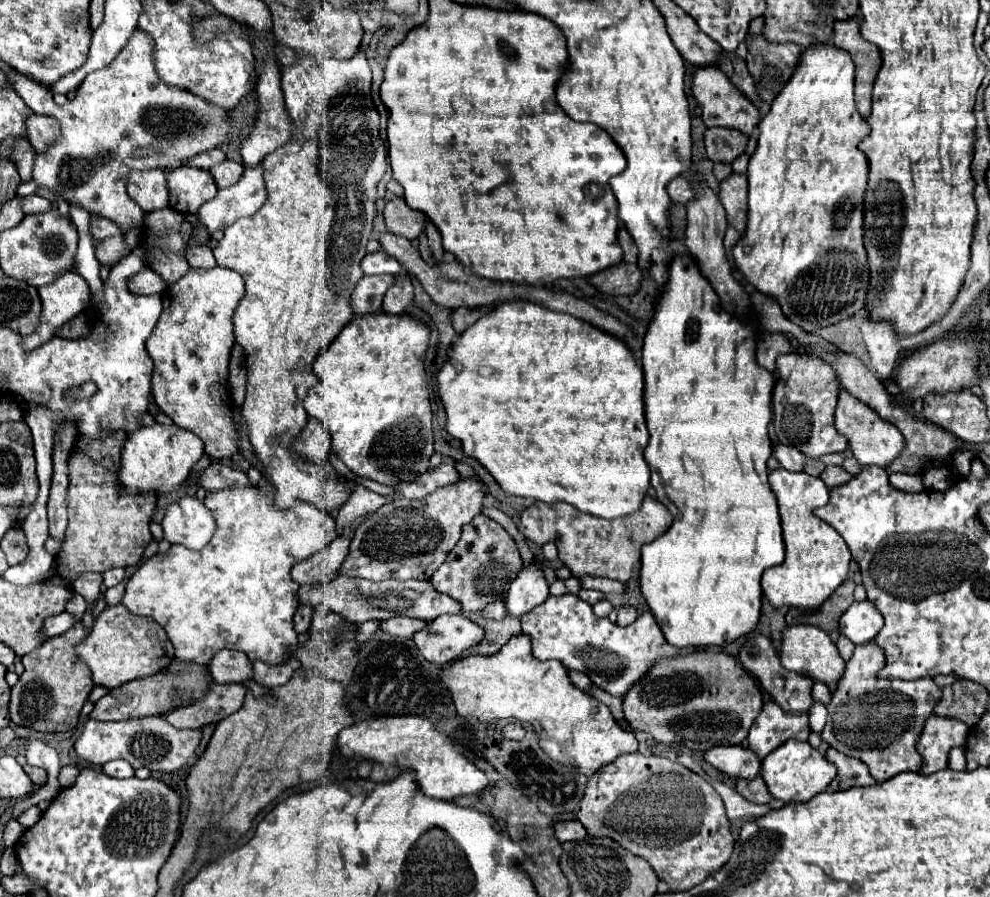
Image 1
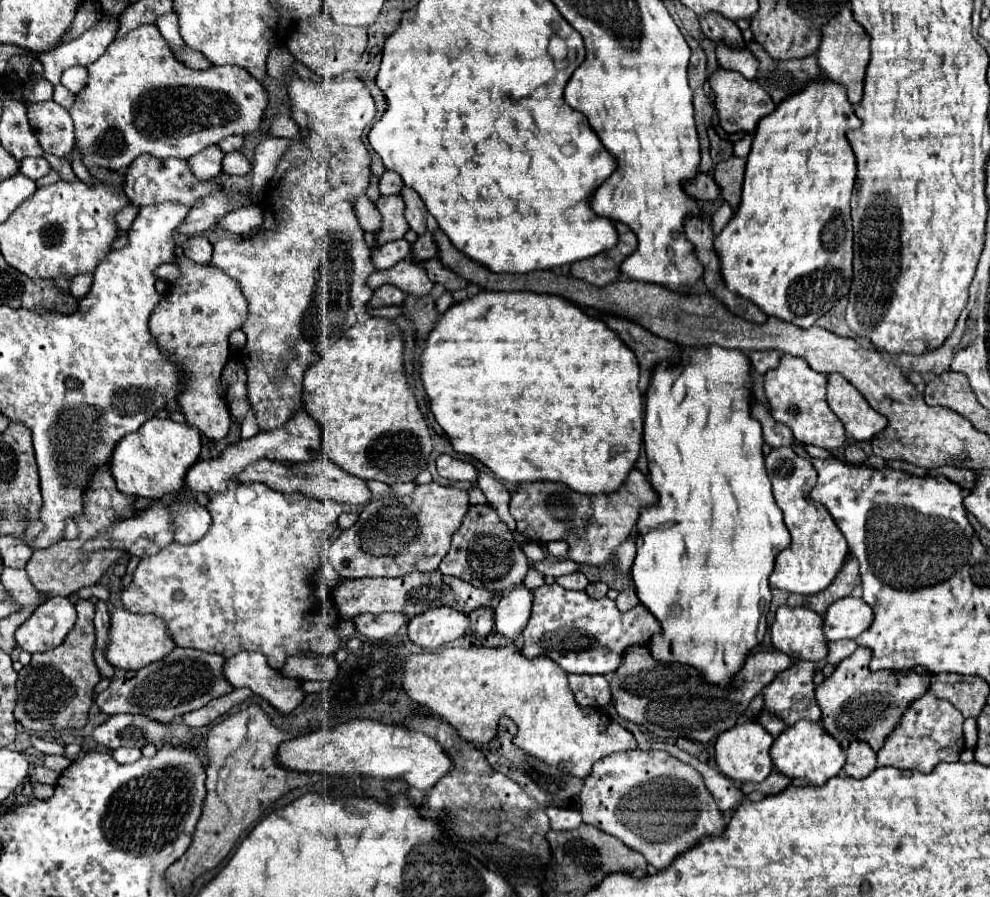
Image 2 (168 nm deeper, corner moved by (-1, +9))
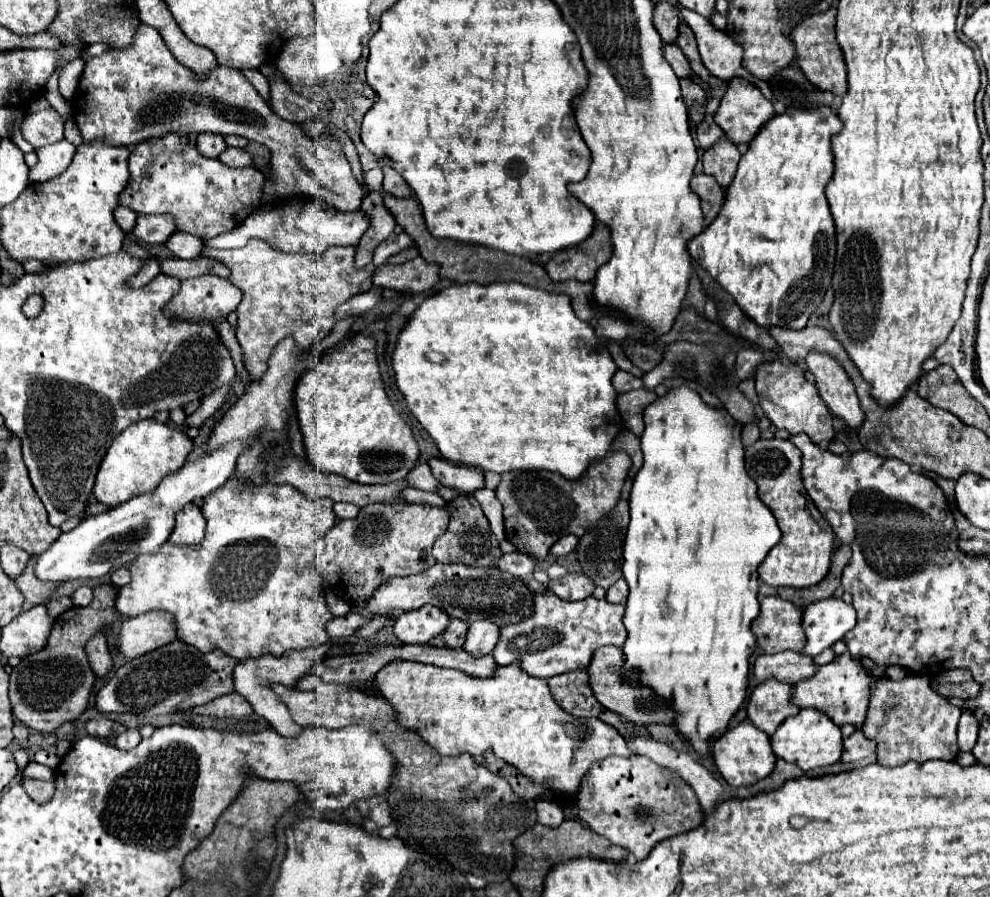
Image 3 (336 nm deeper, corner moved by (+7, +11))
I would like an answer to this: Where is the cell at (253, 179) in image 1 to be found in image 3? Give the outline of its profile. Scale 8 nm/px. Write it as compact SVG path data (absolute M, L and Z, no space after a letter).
M140 214L132 230L132 234L138 240L148 242L148 244L162 244L174 232L176 232L176 226L174 226L172 216L162 216L162 214L154 214L154 216Z

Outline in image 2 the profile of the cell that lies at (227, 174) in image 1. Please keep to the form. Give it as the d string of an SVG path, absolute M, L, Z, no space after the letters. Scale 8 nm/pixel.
M230 152L222 160L222 168L230 176L246 176L250 172L250 162L242 152Z

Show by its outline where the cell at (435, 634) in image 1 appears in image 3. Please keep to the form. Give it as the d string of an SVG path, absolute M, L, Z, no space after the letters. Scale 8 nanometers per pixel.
M430 604L404 612L396 618L392 630L402 644L424 644L440 636L450 622L450 616Z

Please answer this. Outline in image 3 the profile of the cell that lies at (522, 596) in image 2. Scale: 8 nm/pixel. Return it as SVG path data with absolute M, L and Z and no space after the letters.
M492 622L470 624L462 650L474 658L482 658L482 656L490 654L494 650L494 644L498 642L498 630L500 628Z

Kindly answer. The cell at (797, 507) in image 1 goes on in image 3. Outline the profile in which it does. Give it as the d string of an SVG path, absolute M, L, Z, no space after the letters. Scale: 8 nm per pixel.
M760 438L744 450L744 468L748 476L758 484L758 498L772 510L782 530L780 542L768 552L758 566L758 576L770 586L808 588L818 584L830 570L830 558L834 550L834 532L824 524L822 516L806 496L800 478L800 450L790 440Z

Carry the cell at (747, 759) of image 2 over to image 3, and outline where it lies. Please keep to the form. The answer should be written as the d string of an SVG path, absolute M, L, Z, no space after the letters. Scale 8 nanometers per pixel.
M750 720L730 728L726 734L722 734L714 744L712 744L712 758L722 774L722 778L734 786L752 786L758 780L770 776L770 770L774 770L776 756L770 746L770 736L766 736L762 730L758 730Z

